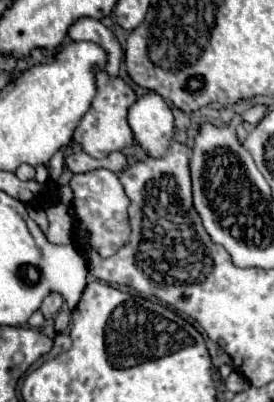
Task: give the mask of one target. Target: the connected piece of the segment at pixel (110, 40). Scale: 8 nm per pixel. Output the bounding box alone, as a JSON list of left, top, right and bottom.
[69,17,123,75]

